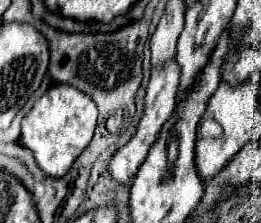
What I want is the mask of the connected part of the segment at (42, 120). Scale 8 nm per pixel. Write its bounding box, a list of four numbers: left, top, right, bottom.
[20,85,98,177]

